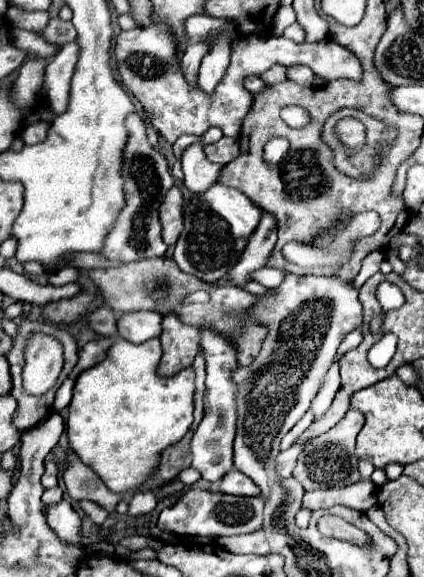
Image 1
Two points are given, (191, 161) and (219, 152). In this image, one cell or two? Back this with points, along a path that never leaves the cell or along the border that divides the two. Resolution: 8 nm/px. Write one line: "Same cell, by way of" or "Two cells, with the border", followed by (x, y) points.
Two cells, with the border (203, 145), (204, 154), (206, 155), (206, 158), (208, 158), (210, 162), (222, 164)

